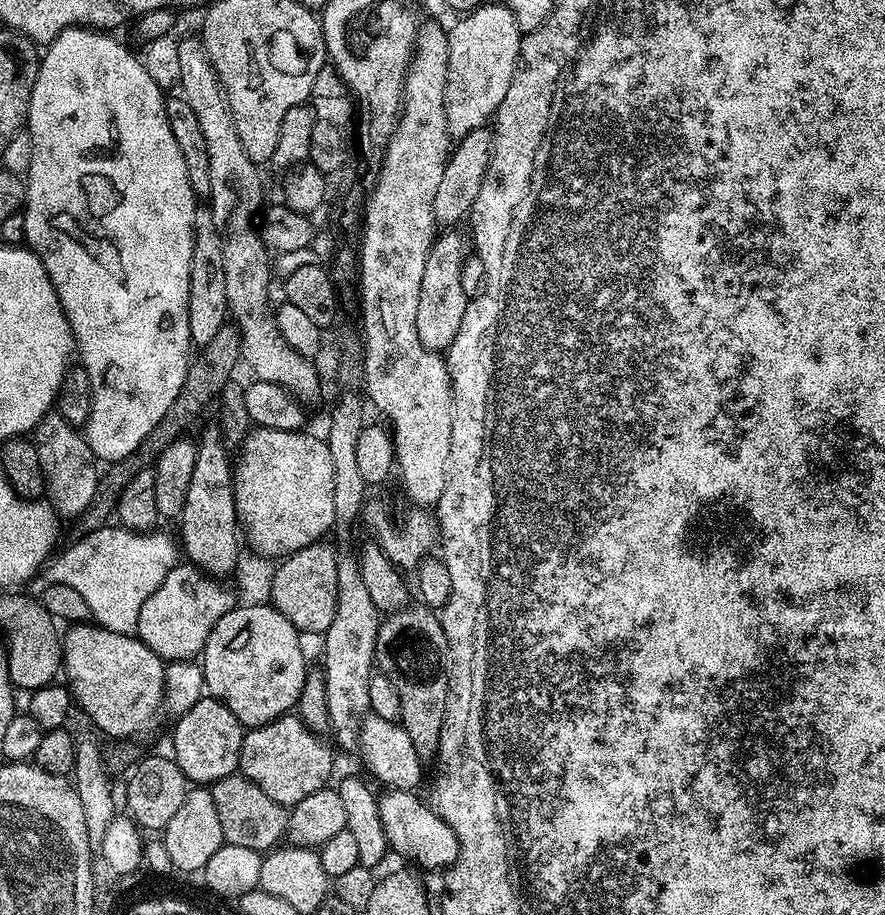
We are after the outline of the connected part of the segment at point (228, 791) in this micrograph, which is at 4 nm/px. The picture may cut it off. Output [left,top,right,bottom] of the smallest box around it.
[211,774,289,854]

